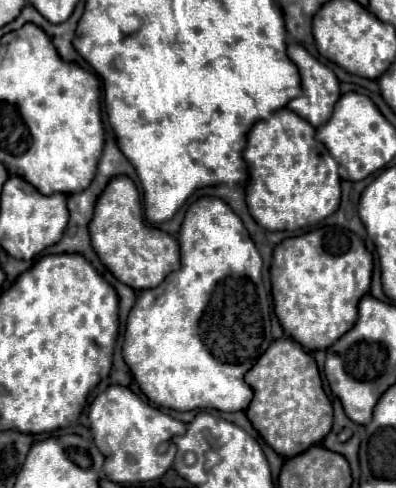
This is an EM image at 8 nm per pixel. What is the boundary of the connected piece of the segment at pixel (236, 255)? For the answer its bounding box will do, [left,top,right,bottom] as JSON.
[123,196,273,412]

